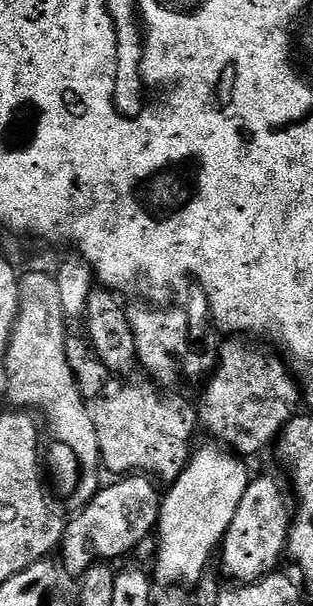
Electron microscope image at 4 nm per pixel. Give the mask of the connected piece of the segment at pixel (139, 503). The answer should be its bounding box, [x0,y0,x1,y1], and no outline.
[61,475,163,575]

